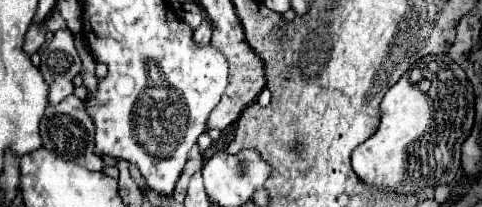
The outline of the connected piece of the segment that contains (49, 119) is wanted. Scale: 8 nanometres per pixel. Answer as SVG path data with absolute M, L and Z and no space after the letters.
M70 95L66 97L66 101L60 101L58 105L48 105L46 113L40 121L40 137L46 149L50 149L52 153L56 153L58 157L62 157L64 161L72 161L78 165L84 165L90 171L102 171L104 169L104 161L98 159L92 153L94 147L94 123L90 119L90 115L86 113L84 103Z

